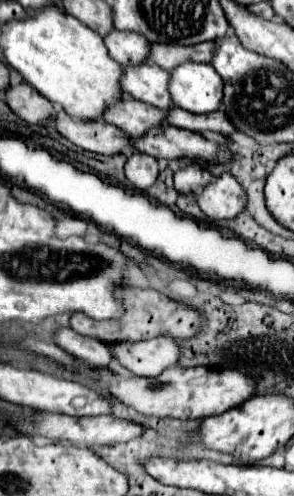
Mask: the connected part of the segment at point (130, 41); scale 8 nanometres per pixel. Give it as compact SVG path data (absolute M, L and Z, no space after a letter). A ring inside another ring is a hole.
M112 29L108 35L104 35L104 45L120 65L144 63L150 51L150 43L146 41L146 37L118 29Z

